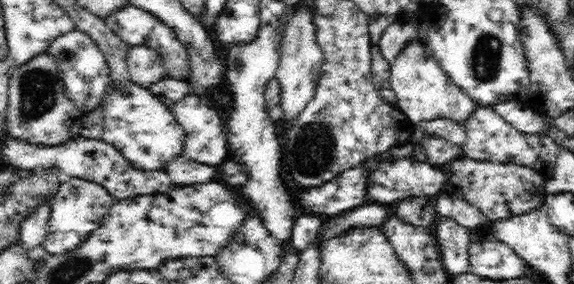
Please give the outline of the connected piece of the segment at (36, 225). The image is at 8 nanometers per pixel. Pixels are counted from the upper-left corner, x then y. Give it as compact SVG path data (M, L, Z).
M43 203L24 219L20 227L20 243L26 249L30 259L42 263L47 257L43 243L48 232L51 204Z

